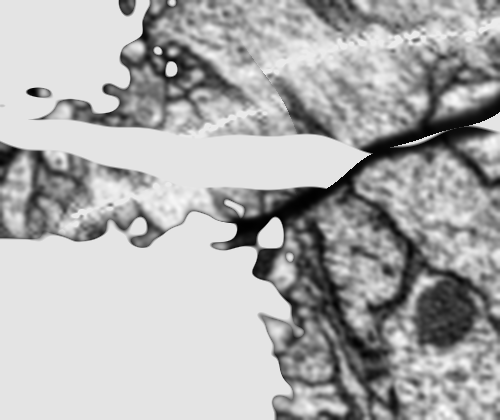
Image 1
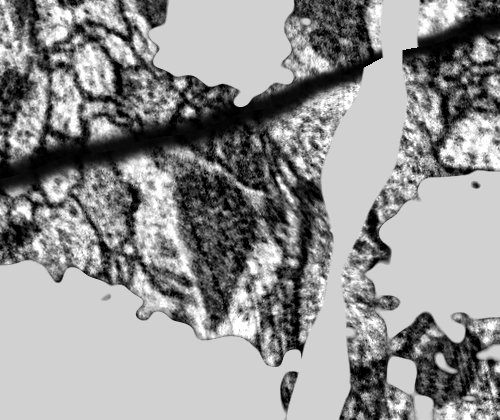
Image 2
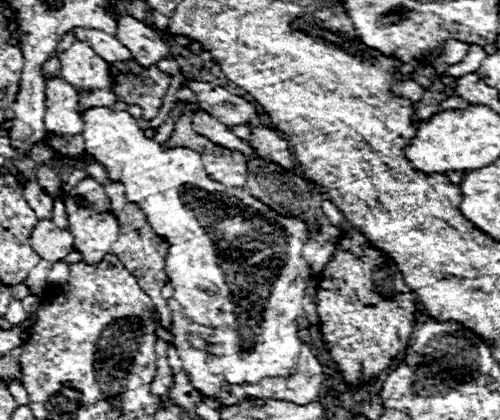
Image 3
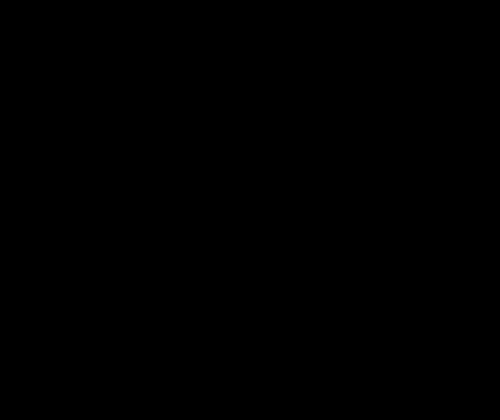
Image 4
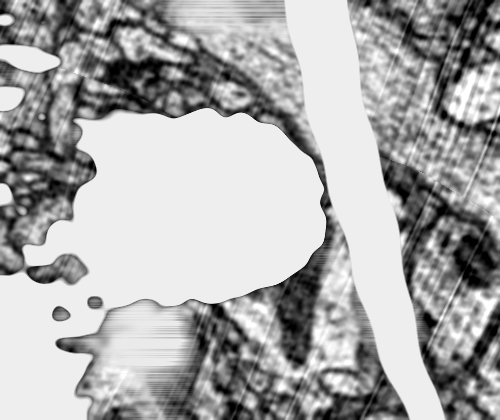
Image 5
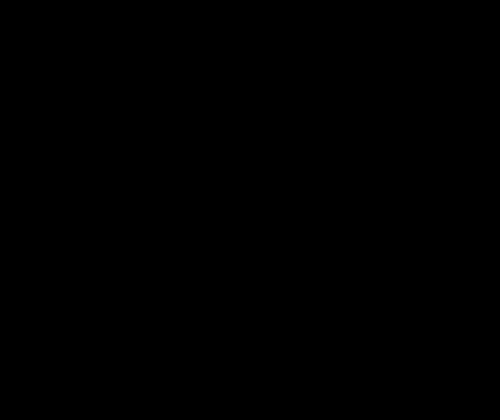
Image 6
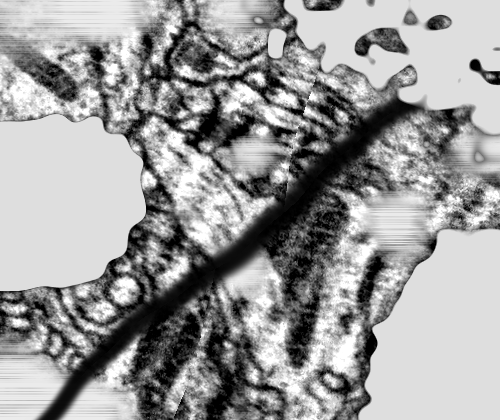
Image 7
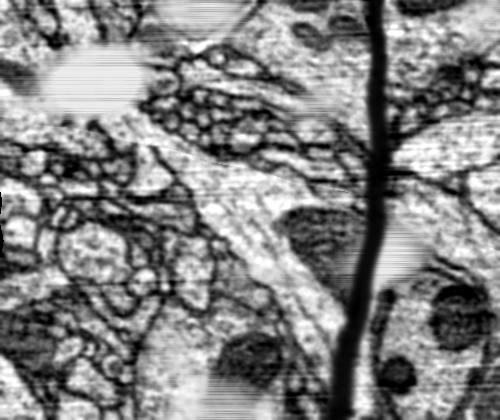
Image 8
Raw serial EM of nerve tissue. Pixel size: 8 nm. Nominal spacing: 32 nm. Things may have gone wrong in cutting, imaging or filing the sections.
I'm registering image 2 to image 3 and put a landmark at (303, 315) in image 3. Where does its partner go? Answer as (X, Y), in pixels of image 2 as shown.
(277, 296)

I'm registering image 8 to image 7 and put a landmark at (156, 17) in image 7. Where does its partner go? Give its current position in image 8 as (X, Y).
(112, 4)

